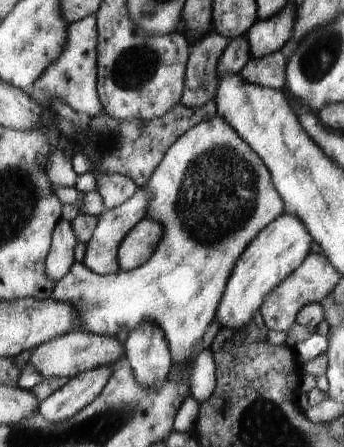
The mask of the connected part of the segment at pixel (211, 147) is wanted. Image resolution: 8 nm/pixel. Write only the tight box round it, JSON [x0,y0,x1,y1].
[52,116,285,361]

